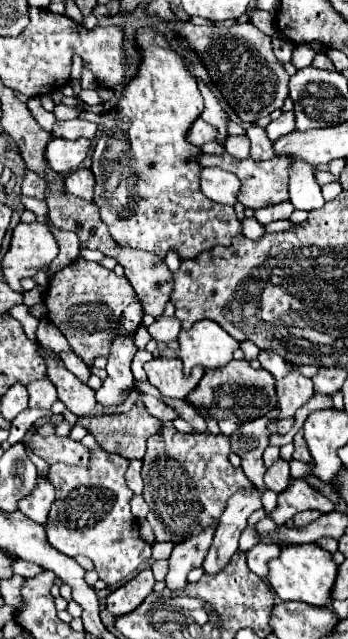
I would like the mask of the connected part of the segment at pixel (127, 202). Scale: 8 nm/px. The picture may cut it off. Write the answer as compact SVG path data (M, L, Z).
M154 28L138 30L136 42L142 48L140 72L126 84L124 96L114 112L106 114L100 122L102 136L92 154L92 172L96 176L94 204L98 206L100 218L108 226L110 236L118 244L152 252L160 260L164 260L170 250L182 260L194 260L216 246L230 246L232 238L242 234L242 224L236 218L234 208L214 204L200 190L200 172L204 166L198 158L202 156L202 150L188 142L188 132L204 110L202 94L194 76Z

